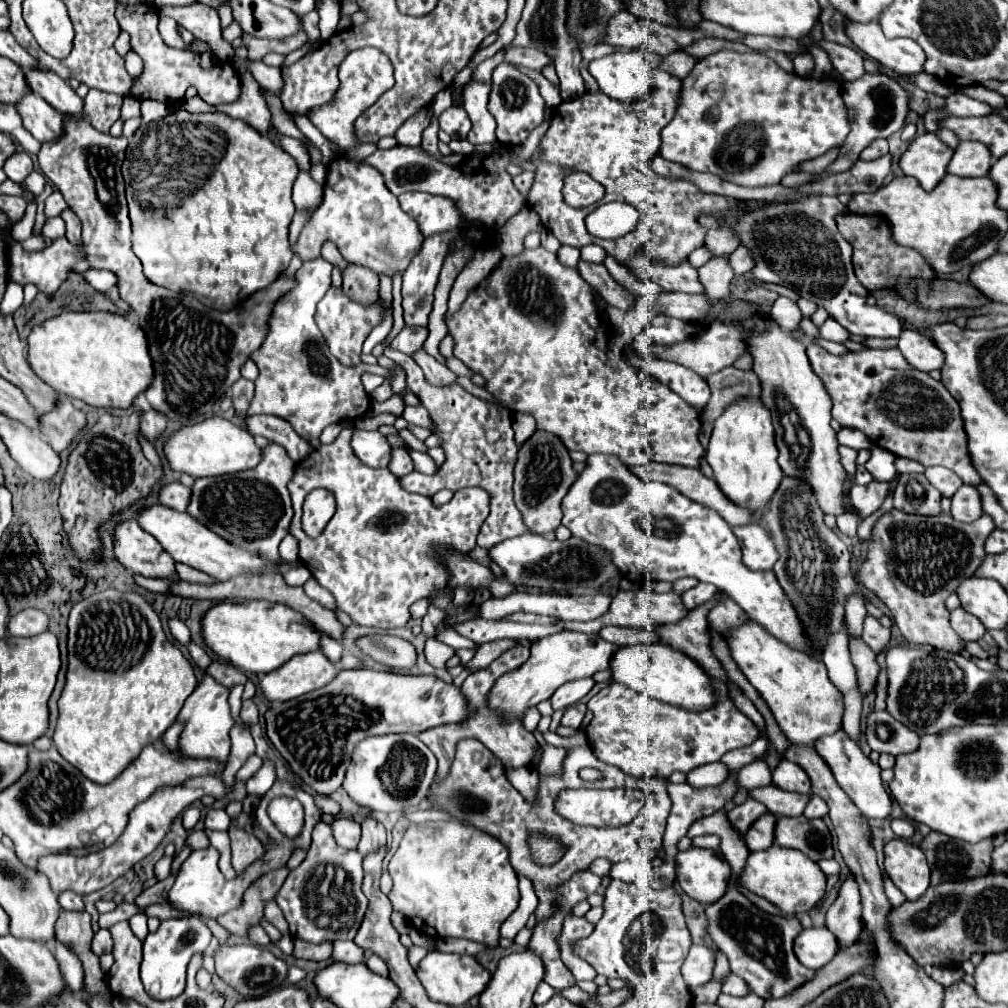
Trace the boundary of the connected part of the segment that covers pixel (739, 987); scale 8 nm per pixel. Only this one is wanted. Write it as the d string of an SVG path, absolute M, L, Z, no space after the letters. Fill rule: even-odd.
M728 973L728 977L726 977L726 981L722 983L722 993L728 993L728 995L738 995L738 997L742 997L742 995L746 995L748 993L748 985L738 977L738 975L732 975L732 973Z

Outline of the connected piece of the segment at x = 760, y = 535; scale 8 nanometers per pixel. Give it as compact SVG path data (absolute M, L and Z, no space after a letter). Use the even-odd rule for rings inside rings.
M750 523L744 527L732 529L740 547L742 547L742 563L752 571L770 571L778 561L778 551L764 531L762 525Z

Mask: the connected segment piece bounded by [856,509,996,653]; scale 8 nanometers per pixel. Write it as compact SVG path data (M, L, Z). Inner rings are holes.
M890 509L872 527L872 537L868 545L868 555L866 559L858 565L856 569L856 581L862 583L866 589L870 589L892 613L896 627L900 629L902 637L908 643L914 645L932 645L934 649L944 649L944 651L962 651L962 639L954 633L950 627L950 613L944 607L944 601L948 595L952 595L960 581L974 575L974 571L982 565L986 551L984 551L984 541L986 537L996 529L994 521L990 515L982 515L974 523L960 523L952 519L950 515L936 515L936 517L924 517L924 515L910 515L898 509Z

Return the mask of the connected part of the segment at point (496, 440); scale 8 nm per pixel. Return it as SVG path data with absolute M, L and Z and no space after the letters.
M386 349L384 355L404 367L406 377L408 377L406 379L408 389L426 407L426 411L434 423L432 433L442 439L440 447L444 449L444 455L446 455L444 463L440 465L440 469L434 475L416 477L416 473L410 473L410 475L402 477L400 479L402 489L406 489L410 493L432 497L442 489L458 491L464 487L478 485L490 493L490 509L492 511L490 511L488 519L482 523L476 543L484 549L490 549L504 539L526 533L528 529L526 529L522 515L516 509L514 499L512 499L512 481L514 481L512 473L514 473L514 463L516 463L516 453L518 453L518 445L514 443L514 431L512 431L512 413L496 403L490 403L490 401L470 395L458 383L452 383L446 387L434 387L434 385L426 383L422 369L406 353Z

